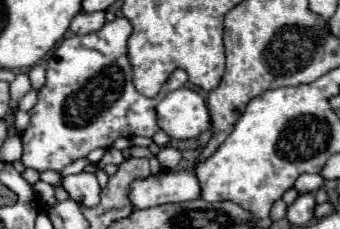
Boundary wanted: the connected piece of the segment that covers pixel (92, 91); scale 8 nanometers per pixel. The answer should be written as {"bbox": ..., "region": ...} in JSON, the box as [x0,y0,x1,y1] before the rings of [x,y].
{"bbox":[21,16,161,172],"region":[[[119,16],[113,22],[107,22],[99,32],[65,38],[63,44],[55,48],[55,52],[47,62],[47,82],[39,90],[39,102],[35,104],[35,108],[29,110],[31,124],[21,136],[23,142],[21,162],[27,168],[35,168],[37,172],[43,170],[59,172],[65,166],[73,164],[75,160],[85,158],[91,150],[109,148],[121,136],[153,138],[161,130],[155,116],[159,98],[145,98],[133,86],[133,70],[127,58],[127,40],[131,32],[133,32],[131,22],[125,16]]]}

